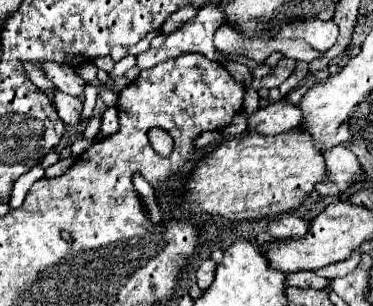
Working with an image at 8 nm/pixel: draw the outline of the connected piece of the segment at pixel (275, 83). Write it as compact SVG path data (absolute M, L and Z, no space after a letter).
M281 58L278 65L269 75L261 78L260 80L253 79L251 87L255 90L259 90L260 88L277 88L283 84L291 74L293 74L295 66L297 66L297 62L295 62L293 58Z

